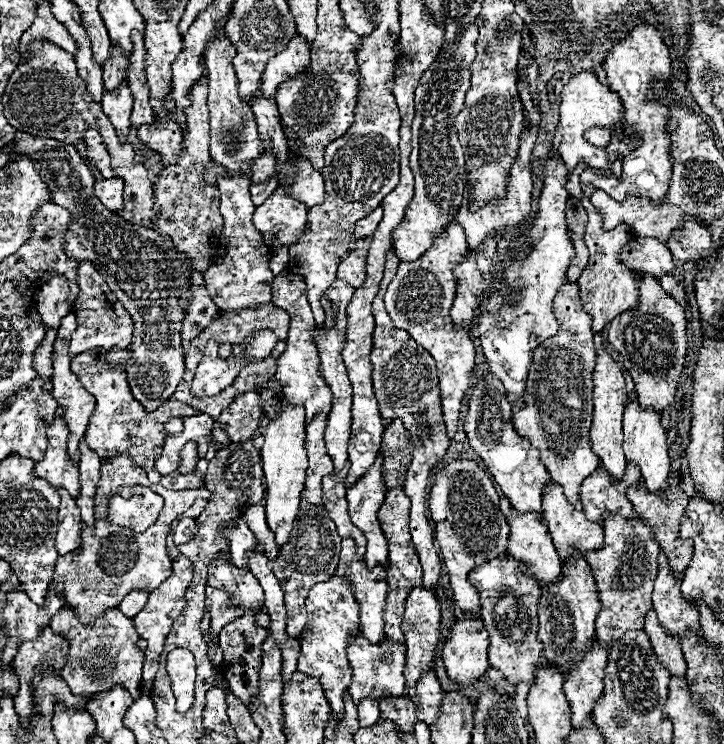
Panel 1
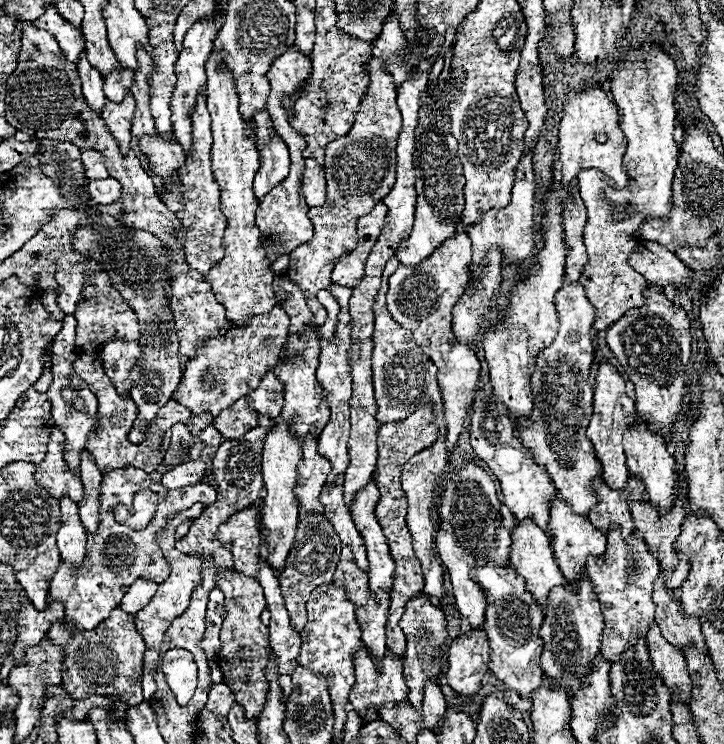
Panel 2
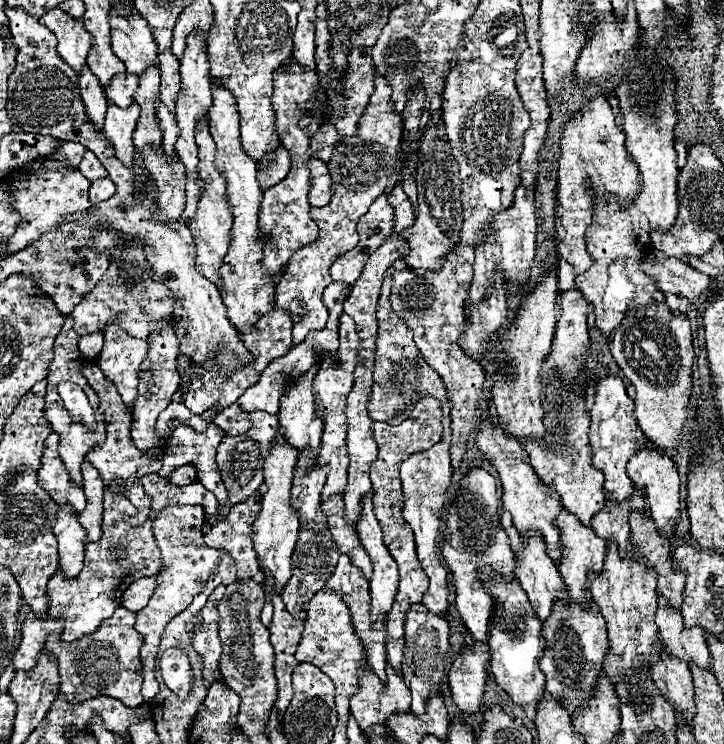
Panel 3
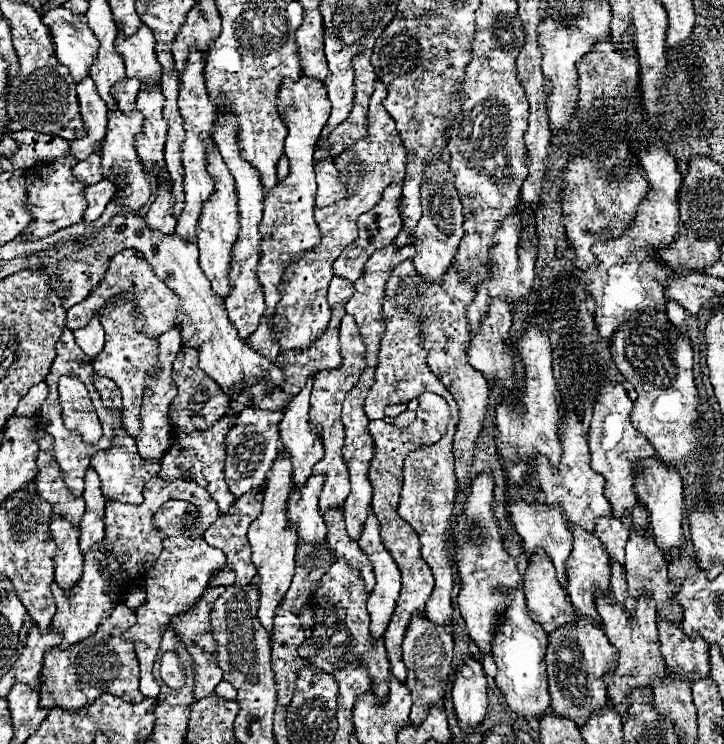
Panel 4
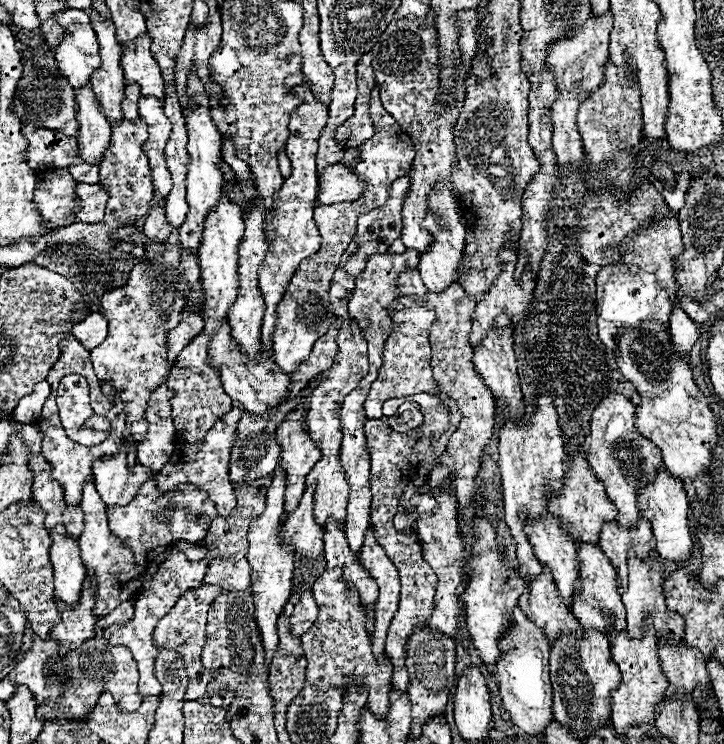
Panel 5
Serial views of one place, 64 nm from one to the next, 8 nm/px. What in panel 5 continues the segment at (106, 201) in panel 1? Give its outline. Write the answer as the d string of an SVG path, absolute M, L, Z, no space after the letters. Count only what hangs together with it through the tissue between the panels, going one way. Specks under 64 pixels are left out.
M76 184L76 198L80 200L80 210L76 214L78 222L96 224L104 218L104 206L108 194L98 184Z

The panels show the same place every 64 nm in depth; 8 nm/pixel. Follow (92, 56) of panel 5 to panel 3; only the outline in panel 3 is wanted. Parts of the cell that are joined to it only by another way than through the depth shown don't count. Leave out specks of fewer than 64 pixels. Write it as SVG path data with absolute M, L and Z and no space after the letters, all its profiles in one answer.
M54 8L48 10L40 24L44 24L48 30L52 30L58 38L58 54L60 58L74 68L74 72L82 72L88 52L92 50L92 36L86 32L82 18L70 18L64 10Z

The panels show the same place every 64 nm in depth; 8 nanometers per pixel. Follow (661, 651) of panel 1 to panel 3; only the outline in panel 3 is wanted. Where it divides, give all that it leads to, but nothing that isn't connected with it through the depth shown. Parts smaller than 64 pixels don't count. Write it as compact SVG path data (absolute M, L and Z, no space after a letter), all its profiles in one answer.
M660 654L658 662L652 666L652 680L660 692L660 696L674 704L676 716L692 726L692 718L696 716L696 708L692 702L694 686L690 678L688 664L682 660L672 660L668 654Z

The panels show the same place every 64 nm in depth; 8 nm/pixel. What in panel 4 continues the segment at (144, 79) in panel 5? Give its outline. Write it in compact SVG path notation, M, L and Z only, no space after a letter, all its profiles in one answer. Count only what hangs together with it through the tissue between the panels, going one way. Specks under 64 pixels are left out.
M118 26L118 40L116 50L124 58L126 64L126 78L138 78L140 82L150 82L152 86L160 88L160 74L162 68L156 62L154 56L154 34L150 28L140 28L134 36L122 38L120 26Z

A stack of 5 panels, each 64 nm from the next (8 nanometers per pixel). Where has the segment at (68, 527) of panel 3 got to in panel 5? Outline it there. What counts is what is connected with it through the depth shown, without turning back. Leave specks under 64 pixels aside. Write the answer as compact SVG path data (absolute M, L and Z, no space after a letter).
M58 526L50 532L52 546L50 546L50 562L54 566L54 582L56 582L56 596L66 606L76 606L82 596L82 586L86 578L86 568L82 564L78 552L78 540L68 538L64 526Z

